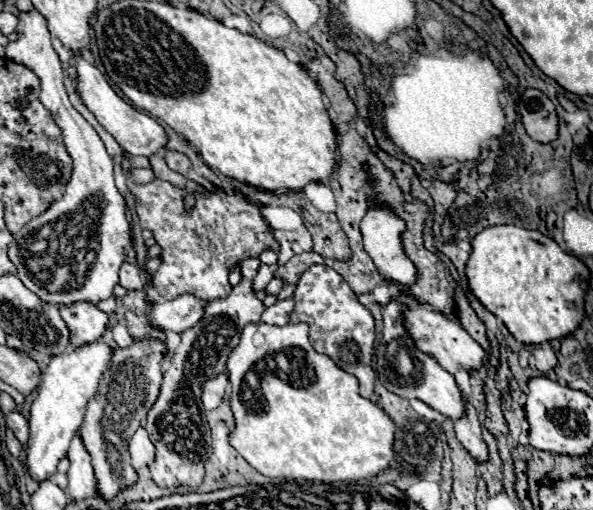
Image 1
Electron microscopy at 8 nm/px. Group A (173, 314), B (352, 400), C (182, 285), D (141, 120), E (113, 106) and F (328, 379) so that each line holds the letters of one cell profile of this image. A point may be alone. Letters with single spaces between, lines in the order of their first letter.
A
B F
C
D E

